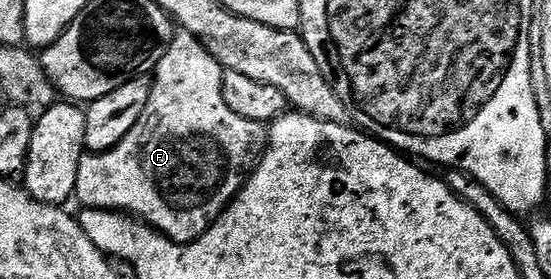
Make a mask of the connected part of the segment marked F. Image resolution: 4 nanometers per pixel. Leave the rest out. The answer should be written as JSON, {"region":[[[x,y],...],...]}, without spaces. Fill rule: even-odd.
{"region":[[[179,31],[177,35],[178,37],[174,41],[171,39],[165,45],[162,57],[154,65],[150,97],[142,111],[142,119],[132,126],[132,130],[128,130],[119,139],[118,145],[112,150],[83,155],[81,162],[78,164],[74,196],[76,200],[79,200],[79,205],[86,208],[109,209],[118,214],[129,214],[131,217],[137,218],[141,223],[150,225],[154,231],[162,233],[163,236],[166,236],[167,239],[174,241],[176,244],[190,244],[196,238],[203,236],[217,222],[218,215],[234,201],[234,197],[238,195],[238,191],[245,184],[246,177],[254,171],[254,165],[258,163],[265,149],[268,136],[264,131],[263,125],[252,122],[248,118],[240,118],[240,114],[232,114],[232,110],[228,110],[228,102],[224,102],[224,94],[222,93],[222,74],[224,69],[219,64],[218,59],[211,56],[207,48],[192,34]]]}

